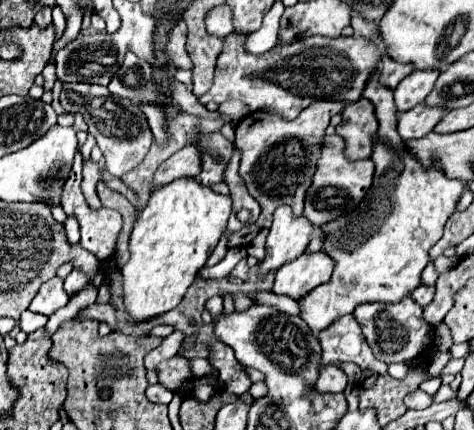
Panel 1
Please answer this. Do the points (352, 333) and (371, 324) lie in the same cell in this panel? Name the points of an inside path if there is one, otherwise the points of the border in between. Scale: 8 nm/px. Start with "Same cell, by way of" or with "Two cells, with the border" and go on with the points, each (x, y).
Two cells, with the border (353, 313), (360, 322), (364, 337), (376, 359), (388, 365)

